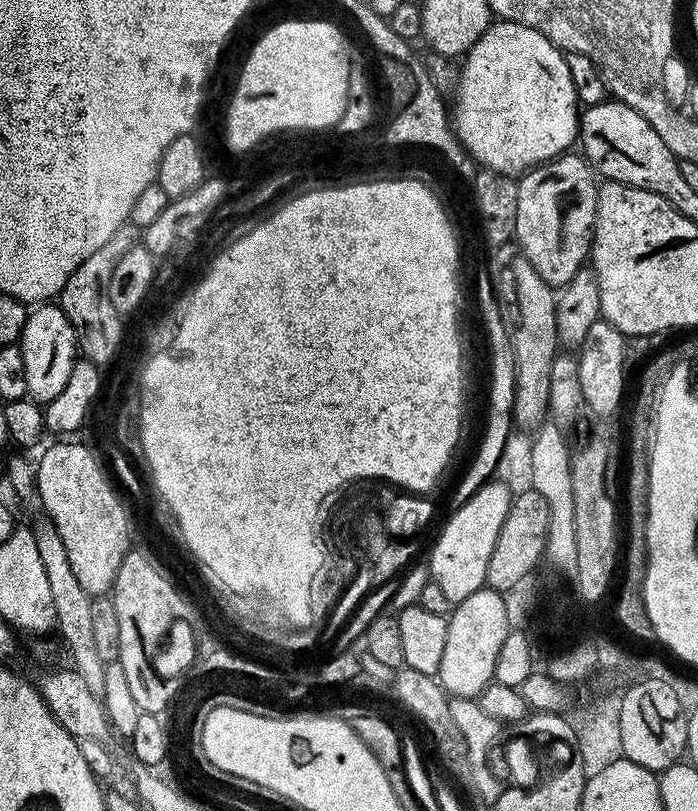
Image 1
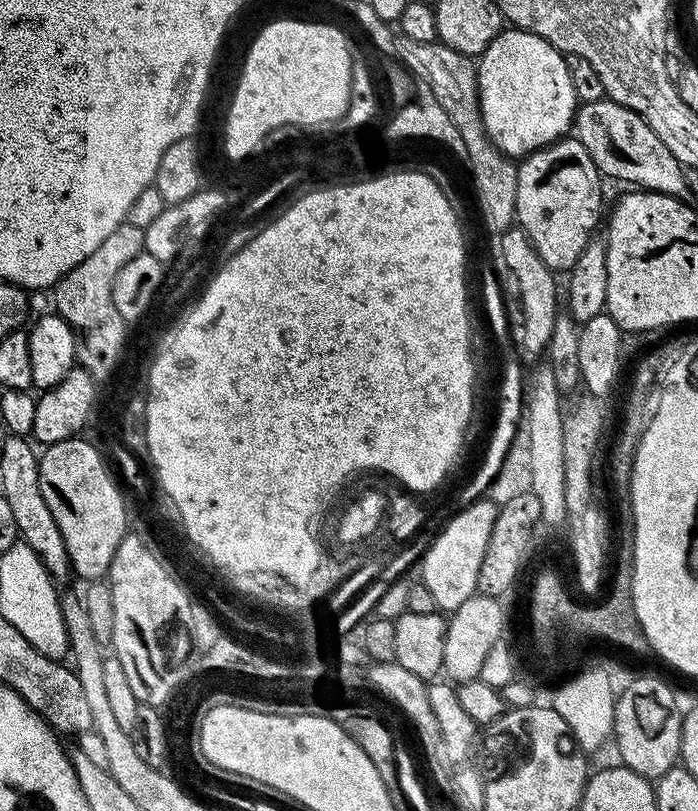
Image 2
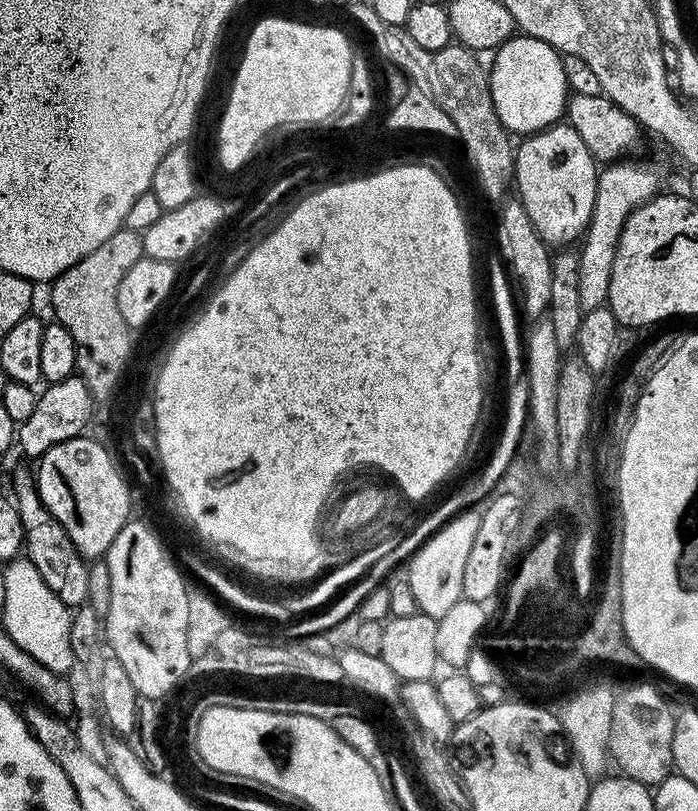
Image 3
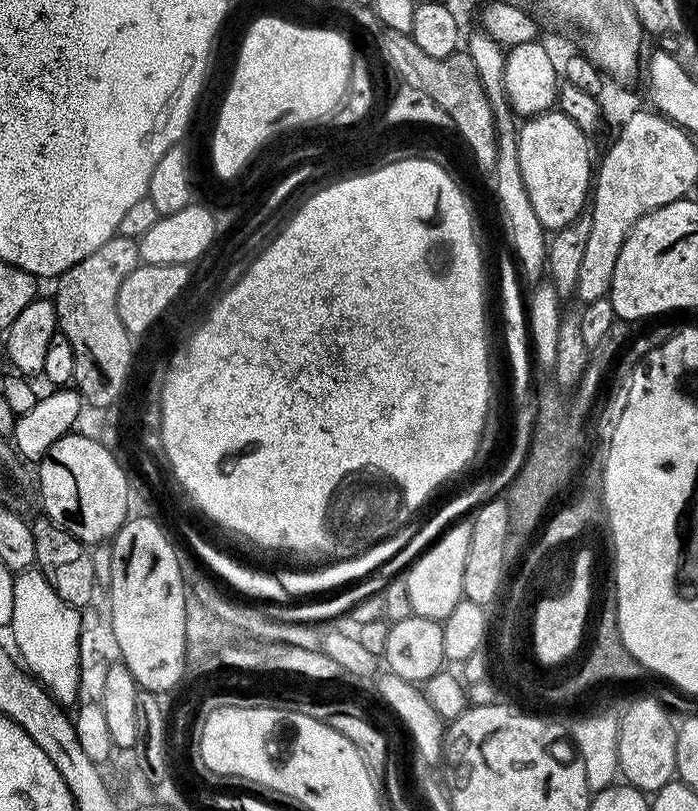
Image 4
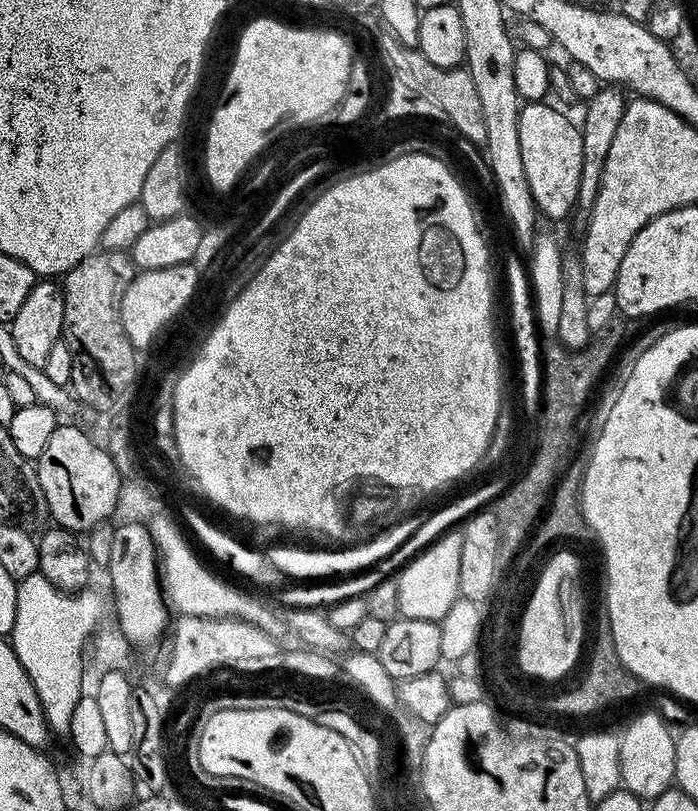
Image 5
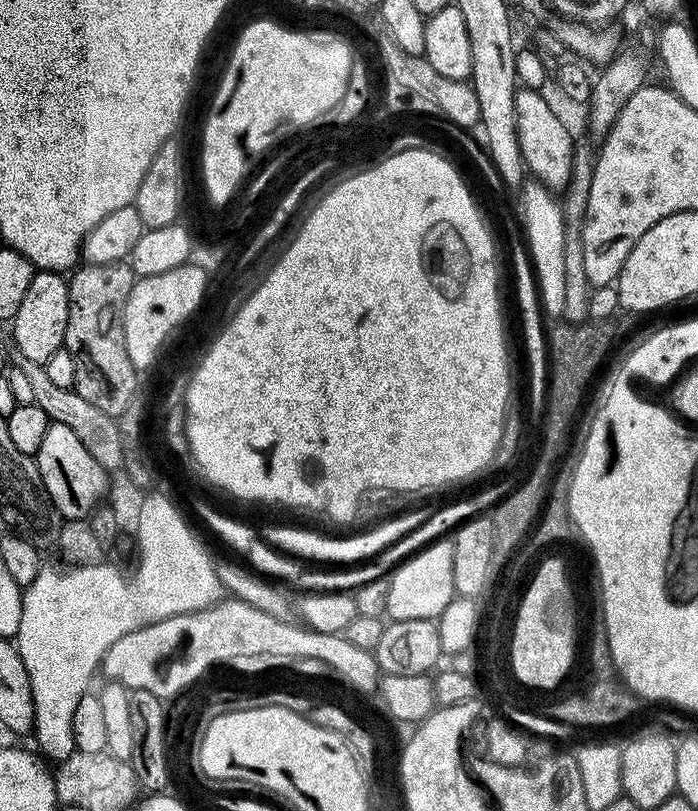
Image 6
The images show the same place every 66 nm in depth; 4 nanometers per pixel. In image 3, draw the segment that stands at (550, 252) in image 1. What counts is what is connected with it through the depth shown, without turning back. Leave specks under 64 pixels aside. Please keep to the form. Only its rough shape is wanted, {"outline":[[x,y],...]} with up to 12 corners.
{"outline":[[568,123],[523,137],[514,192],[549,246],[588,230],[598,161]]}

